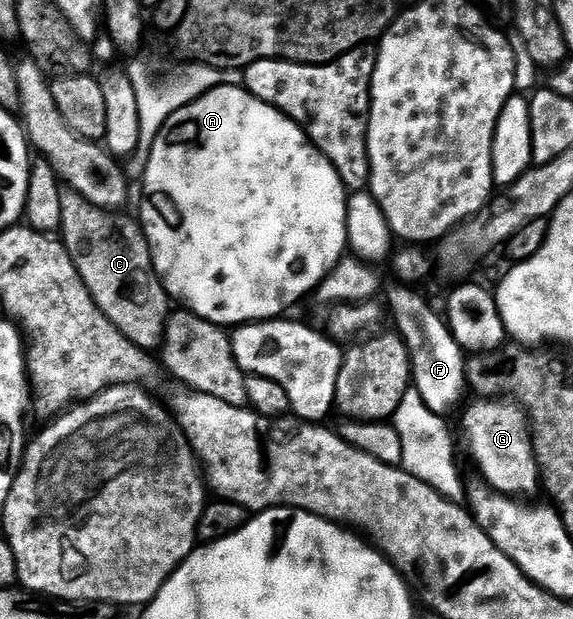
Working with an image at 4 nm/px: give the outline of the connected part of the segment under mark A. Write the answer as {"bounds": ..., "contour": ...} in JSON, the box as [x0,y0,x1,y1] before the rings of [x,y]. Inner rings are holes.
{"bounds":[140,85,348,328],"contour":[[[241,85],[218,86],[189,102],[184,108],[172,112],[148,148],[146,171],[142,174],[142,218],[140,225],[152,252],[154,267],[162,287],[179,307],[191,310],[196,316],[223,328],[233,328],[243,322],[262,322],[279,317],[285,306],[298,302],[313,291],[326,273],[347,253],[346,203],[348,191],[340,180],[336,168],[310,143],[306,131],[282,113],[264,104]]]}

